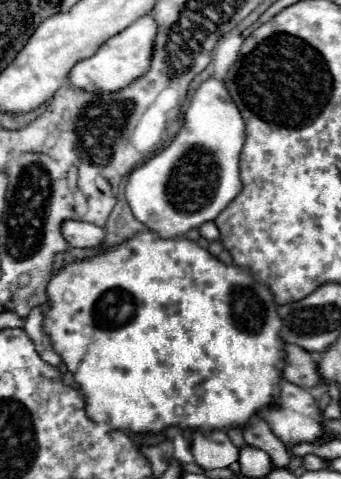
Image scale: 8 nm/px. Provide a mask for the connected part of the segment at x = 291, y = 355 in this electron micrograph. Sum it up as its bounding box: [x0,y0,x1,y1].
[282,344,322,388]

